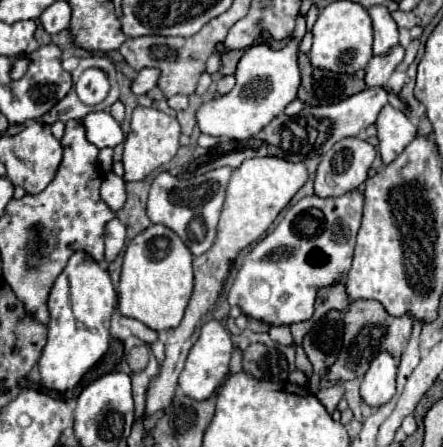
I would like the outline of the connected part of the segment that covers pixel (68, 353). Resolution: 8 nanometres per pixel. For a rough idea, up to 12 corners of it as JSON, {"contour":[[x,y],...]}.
{"contour":[[74,252],[48,300],[42,384],[72,390],[106,354],[116,290]]}

